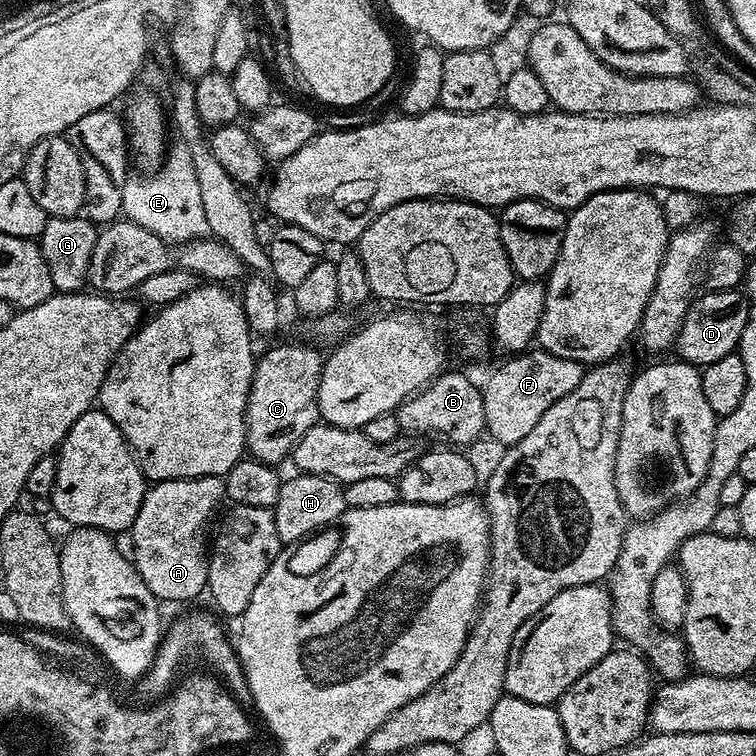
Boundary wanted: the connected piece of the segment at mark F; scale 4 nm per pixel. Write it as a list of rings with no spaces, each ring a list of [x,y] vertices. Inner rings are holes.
[[[525,350],[519,354],[512,354],[501,368],[496,368],[488,376],[488,381],[483,381],[482,391],[484,393],[484,426],[487,435],[493,436],[500,443],[500,446],[511,446],[522,442],[534,426],[538,426],[538,421],[542,419],[542,414],[558,402],[558,398],[566,398],[578,382],[582,382],[586,371],[585,365],[574,362],[570,358],[558,358],[558,354],[550,354],[543,350]]]

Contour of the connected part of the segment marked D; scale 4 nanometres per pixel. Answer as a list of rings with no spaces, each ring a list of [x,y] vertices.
[[[708,290],[705,293],[705,296],[697,295],[693,299],[676,335],[674,352],[685,364],[703,366],[710,362],[718,362],[718,358],[733,355],[740,347],[742,330],[746,330],[748,302],[739,291]]]

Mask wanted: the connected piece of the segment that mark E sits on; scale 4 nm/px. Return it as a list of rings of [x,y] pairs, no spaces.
[[[173,141],[159,170],[140,175],[144,176],[130,176],[124,184],[123,215],[127,219],[174,246],[205,239],[210,234],[206,210],[203,209],[202,190],[199,189],[198,174],[195,173],[188,144]]]

